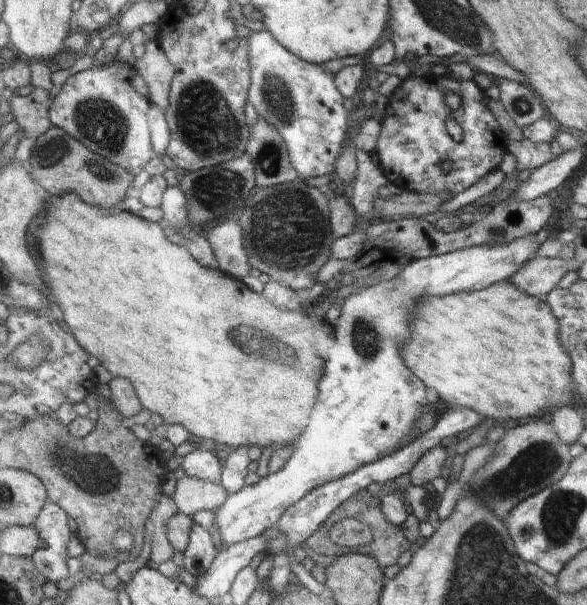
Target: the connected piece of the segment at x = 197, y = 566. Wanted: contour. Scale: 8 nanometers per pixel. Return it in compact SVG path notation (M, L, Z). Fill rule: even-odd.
M193 521L190 540L184 551L182 568L198 578L209 569L217 552L212 535Z

